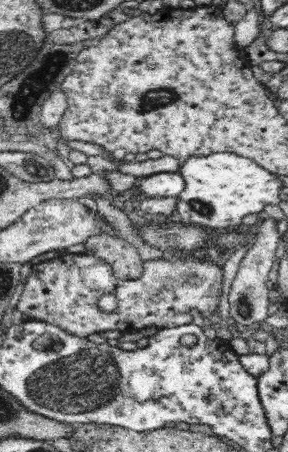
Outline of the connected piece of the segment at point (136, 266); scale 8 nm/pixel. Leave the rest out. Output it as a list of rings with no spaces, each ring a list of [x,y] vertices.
[[[104,233],[89,238],[84,253],[103,259],[121,280],[137,278],[143,270],[144,261],[136,248],[113,234]]]

